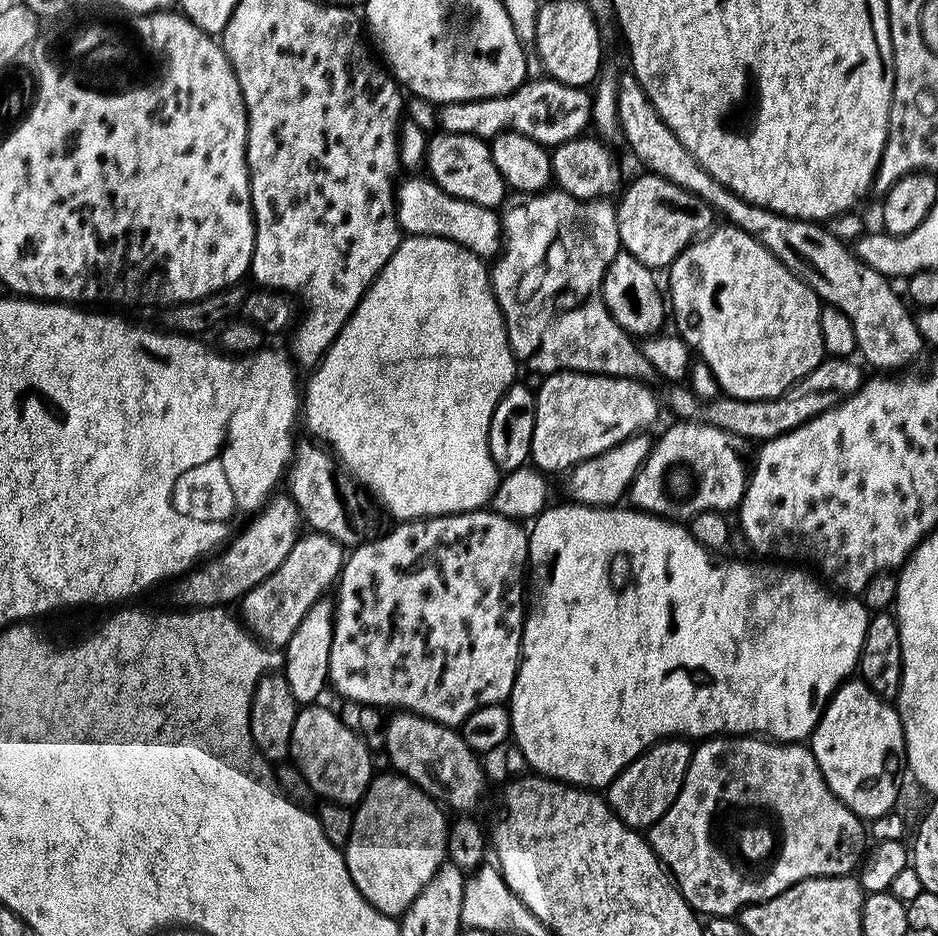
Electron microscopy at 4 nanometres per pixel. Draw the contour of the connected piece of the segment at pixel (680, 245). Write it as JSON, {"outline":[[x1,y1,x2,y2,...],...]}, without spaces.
{"outline":[[642,172,628,186,625,185,621,194,616,202,621,247,653,270,662,270,672,264,681,250,709,231,714,222,713,210,706,206,706,202,660,175]]}

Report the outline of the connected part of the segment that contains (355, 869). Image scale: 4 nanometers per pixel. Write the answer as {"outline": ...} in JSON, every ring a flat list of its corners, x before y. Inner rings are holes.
{"outline":[[399,774,392,776,373,775,366,794,354,808,354,830,348,843,344,845,344,861,350,870,350,878,354,878,354,886,382,914,403,916,404,911,422,894,422,886,434,878,434,870,445,863,448,851,448,825,444,820,445,809,431,796,426,795,417,784]]}

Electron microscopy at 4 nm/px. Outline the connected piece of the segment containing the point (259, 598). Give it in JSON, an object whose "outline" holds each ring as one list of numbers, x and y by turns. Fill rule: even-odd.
{"outline":[[320,532,301,535,282,566,241,597,238,604,241,623,255,638,269,647,283,648,310,606,327,593,325,591,331,583,333,585,339,579,345,559,345,547,328,535]]}

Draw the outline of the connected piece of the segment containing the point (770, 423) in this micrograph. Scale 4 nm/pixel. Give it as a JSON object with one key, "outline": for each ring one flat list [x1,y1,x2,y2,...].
{"outline":[[828,356,820,361,818,367,810,370,810,374,806,374,798,382,794,382,782,394,778,394,774,398,766,398,765,400,743,400,742,398,734,398,727,394,719,394,712,400,702,400,695,396,688,386,672,386,668,392,668,404,666,400,666,408,673,412,675,419,680,422,699,422,701,424,709,424,723,432,729,432,734,438,744,440,756,440,755,442,763,442,773,440,782,434,786,434,790,430,805,424,818,414,822,414,826,410,830,410,836,404,840,404,850,394,854,394,859,390,861,384,866,379,866,372,859,363,855,364,855,359,845,358,842,356]]}

